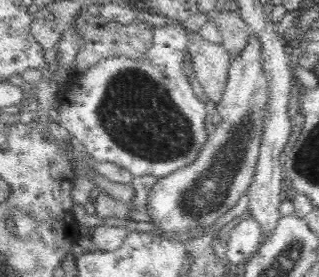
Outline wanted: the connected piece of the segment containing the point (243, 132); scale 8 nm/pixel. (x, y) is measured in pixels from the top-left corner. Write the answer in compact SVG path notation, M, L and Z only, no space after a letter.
M250 34L247 46L236 57L232 58L228 68L227 84L223 98L217 103L215 112L222 117L219 124L215 125L207 136L207 142L203 150L199 152L197 160L189 166L177 169L175 172L160 178L148 194L148 214L151 223L165 238L185 238L191 228L205 227L208 229L216 223L218 218L223 217L228 210L239 202L244 194L247 194L251 186L259 160L260 142L264 129L266 108L269 102L269 89L266 76L264 75L263 45L259 37Z

